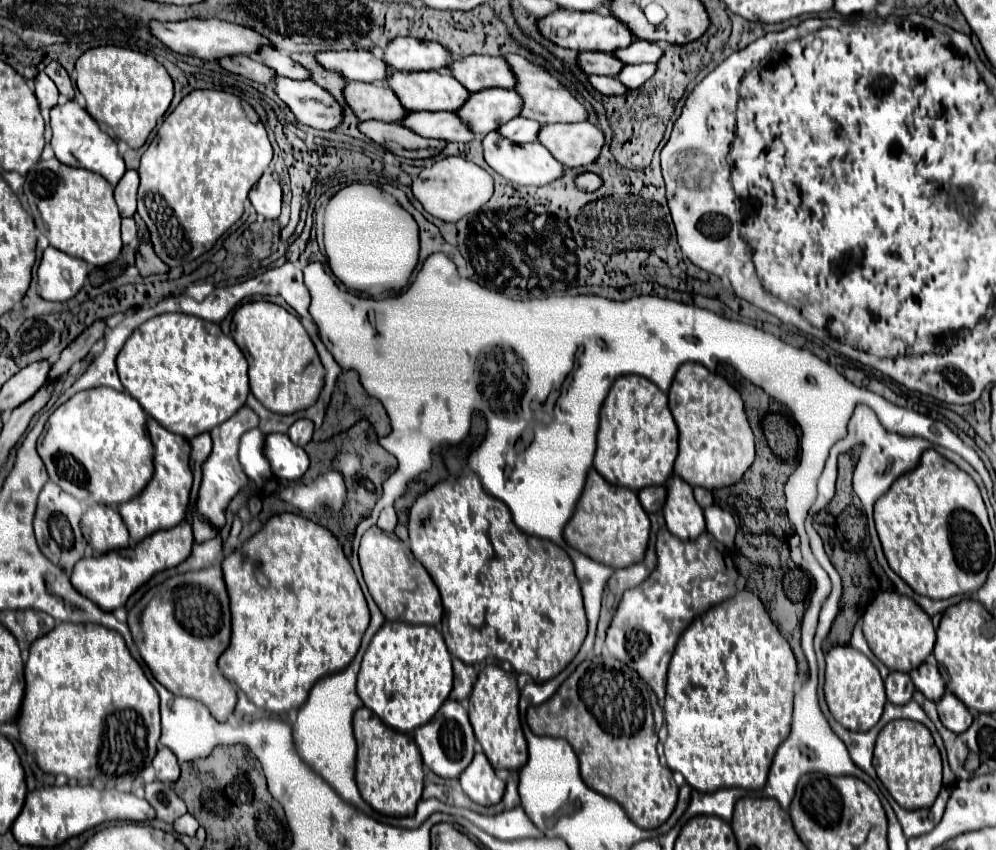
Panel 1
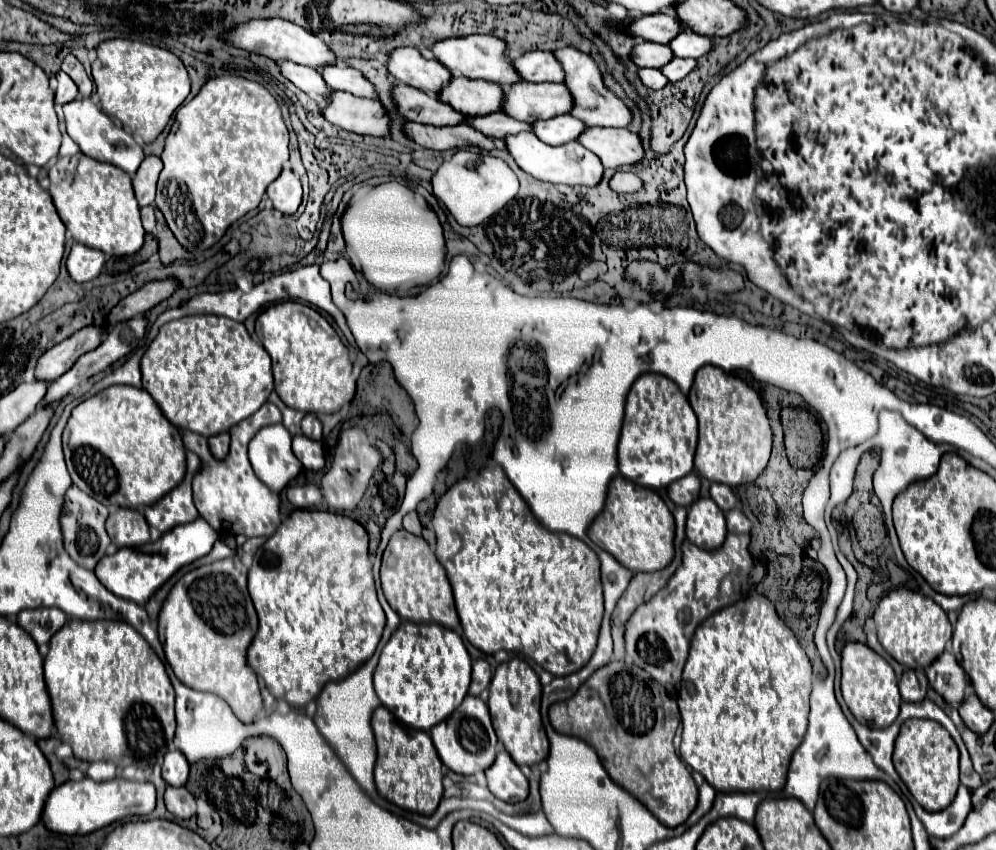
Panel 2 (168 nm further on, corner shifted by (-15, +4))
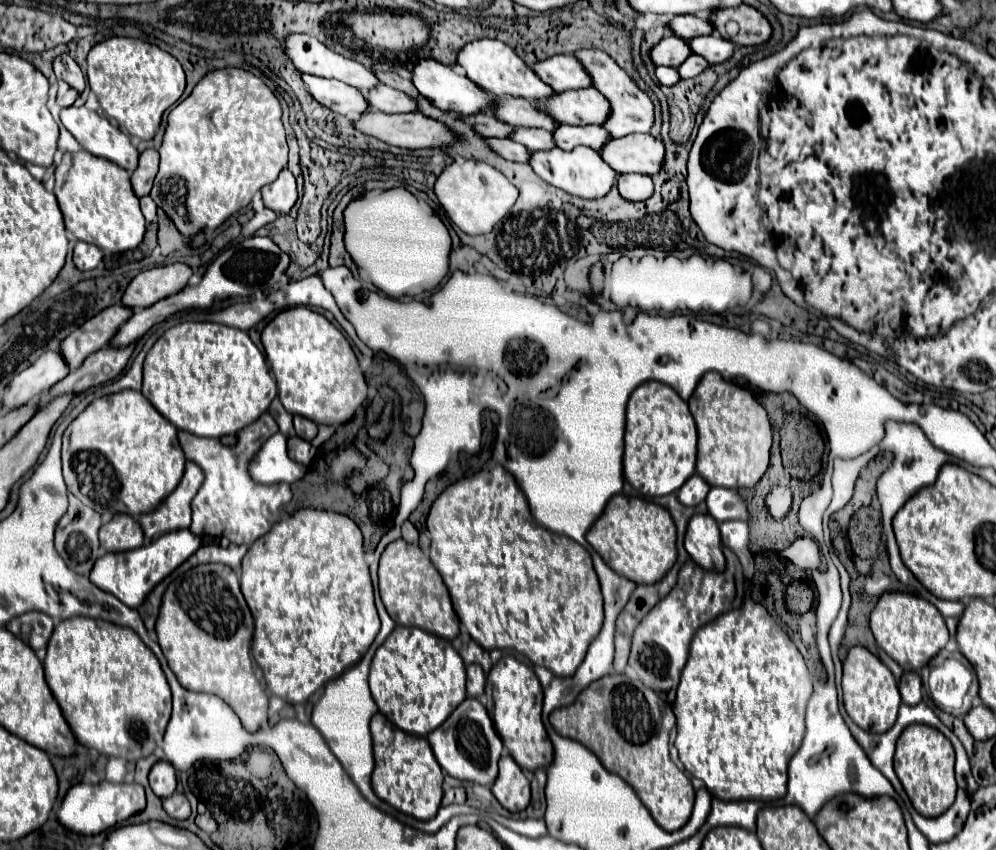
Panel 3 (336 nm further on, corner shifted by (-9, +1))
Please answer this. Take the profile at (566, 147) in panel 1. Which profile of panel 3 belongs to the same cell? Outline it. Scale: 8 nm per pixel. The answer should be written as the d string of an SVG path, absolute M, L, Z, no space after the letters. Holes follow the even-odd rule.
M629 134L605 144L601 156L619 174L655 176L665 162L665 146L651 134Z

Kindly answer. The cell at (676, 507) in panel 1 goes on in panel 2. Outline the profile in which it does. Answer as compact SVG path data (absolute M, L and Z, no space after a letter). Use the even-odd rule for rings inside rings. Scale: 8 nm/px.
M699 497L687 515L687 539L701 549L717 549L727 535L725 515L711 497Z

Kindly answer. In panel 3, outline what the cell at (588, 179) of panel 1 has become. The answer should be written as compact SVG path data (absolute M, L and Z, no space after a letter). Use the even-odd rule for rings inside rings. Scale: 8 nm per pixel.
M621 174L617 184L621 196L625 200L647 200L653 196L653 180L651 176L633 176L633 174Z

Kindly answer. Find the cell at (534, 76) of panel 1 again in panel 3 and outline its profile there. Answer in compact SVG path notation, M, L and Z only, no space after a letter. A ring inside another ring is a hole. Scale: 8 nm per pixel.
M581 50L575 52L575 56L581 60L581 64L585 64L587 72L593 76L595 88L613 104L613 116L609 116L609 120L605 122L605 128L611 132L611 136L623 138L633 132L649 132L651 126L655 124L655 104L651 96L643 92L635 84L635 80L603 50Z

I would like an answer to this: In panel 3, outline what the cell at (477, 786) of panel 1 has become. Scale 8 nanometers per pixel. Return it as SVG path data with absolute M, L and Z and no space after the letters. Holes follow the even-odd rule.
M503 756L499 760L499 776L491 790L499 804L505 806L509 812L525 810L531 798L529 780L511 756Z

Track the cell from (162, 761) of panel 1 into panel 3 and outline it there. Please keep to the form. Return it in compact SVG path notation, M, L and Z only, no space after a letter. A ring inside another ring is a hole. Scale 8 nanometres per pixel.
M167 760L157 762L151 768L149 784L151 784L151 790L155 792L155 796L159 796L161 800L171 796L175 792L175 786L177 786L177 782L175 782L175 768Z

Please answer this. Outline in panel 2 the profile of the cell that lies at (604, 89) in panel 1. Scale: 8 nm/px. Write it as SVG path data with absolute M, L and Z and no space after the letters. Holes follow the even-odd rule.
M639 69L639 79L649 89L663 89L669 81L659 73L659 69Z

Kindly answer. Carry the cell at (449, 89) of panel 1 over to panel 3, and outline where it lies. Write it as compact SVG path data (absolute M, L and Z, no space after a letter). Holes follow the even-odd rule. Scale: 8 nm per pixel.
M497 100L497 118L505 120L513 126L525 126L525 128L543 128L553 132L559 122L555 122L547 112L541 112L533 102L529 100Z

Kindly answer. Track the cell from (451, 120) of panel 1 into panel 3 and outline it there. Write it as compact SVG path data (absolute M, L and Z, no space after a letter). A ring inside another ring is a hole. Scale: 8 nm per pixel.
M517 128L513 132L511 140L517 140L519 144L525 144L531 152L555 148L553 134L551 132L545 132L545 130L539 130L539 128Z

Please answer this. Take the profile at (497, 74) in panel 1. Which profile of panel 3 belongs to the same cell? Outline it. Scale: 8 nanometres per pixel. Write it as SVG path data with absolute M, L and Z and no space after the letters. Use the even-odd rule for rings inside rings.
M559 54L551 56L533 68L537 74L541 74L541 80L549 82L549 86L555 92L567 92L567 90L579 90L579 88L591 88L593 78L583 68L583 64L575 56Z

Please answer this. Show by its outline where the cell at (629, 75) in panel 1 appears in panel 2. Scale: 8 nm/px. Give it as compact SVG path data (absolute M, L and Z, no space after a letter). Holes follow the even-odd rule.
M673 59L667 65L663 65L659 71L673 83L673 81L683 79L693 67L695 67L695 61L693 59Z

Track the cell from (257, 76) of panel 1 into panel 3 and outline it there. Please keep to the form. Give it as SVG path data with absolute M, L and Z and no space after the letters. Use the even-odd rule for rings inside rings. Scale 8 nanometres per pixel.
M303 74L303 82L307 84L313 98L333 112L339 112L343 116L359 116L369 110L369 102L363 92L349 84L309 74Z

